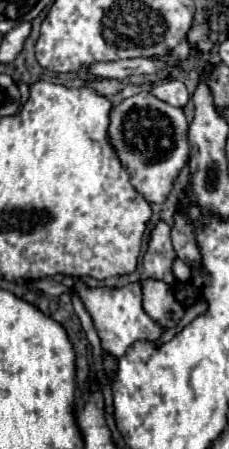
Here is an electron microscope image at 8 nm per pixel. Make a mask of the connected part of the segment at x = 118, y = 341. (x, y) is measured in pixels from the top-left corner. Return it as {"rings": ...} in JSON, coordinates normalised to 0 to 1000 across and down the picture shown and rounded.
{"rings":[[[148,624],[140,637],[157,637],[166,646],[192,646],[192,655],[210,655],[210,659],[271,659],[279,650],[332,650],[410,717],[410,731],[445,757],[454,784],[472,784],[472,788],[533,793],[559,784],[576,762],[690,757],[725,739],[716,726],[699,726],[681,713],[638,704],[638,690],[620,686],[620,637],[603,628],[568,628],[533,641],[472,641],[472,637],[393,641],[367,628],[332,628],[323,641],[297,646],[279,633],[245,628],[245,624]]]}

